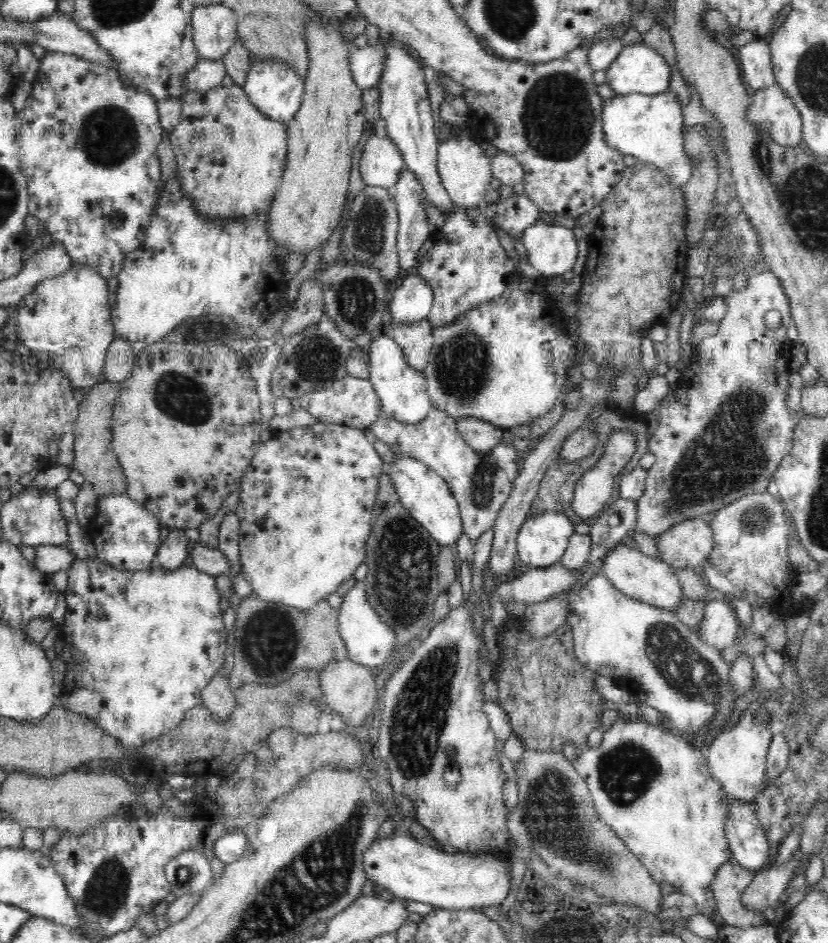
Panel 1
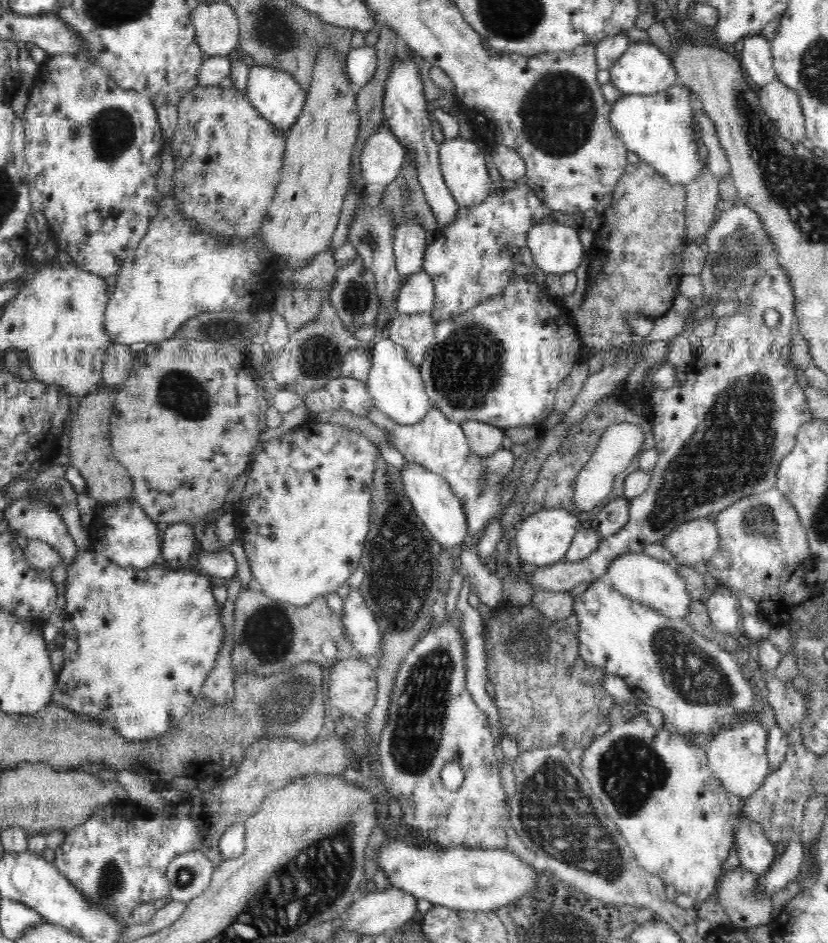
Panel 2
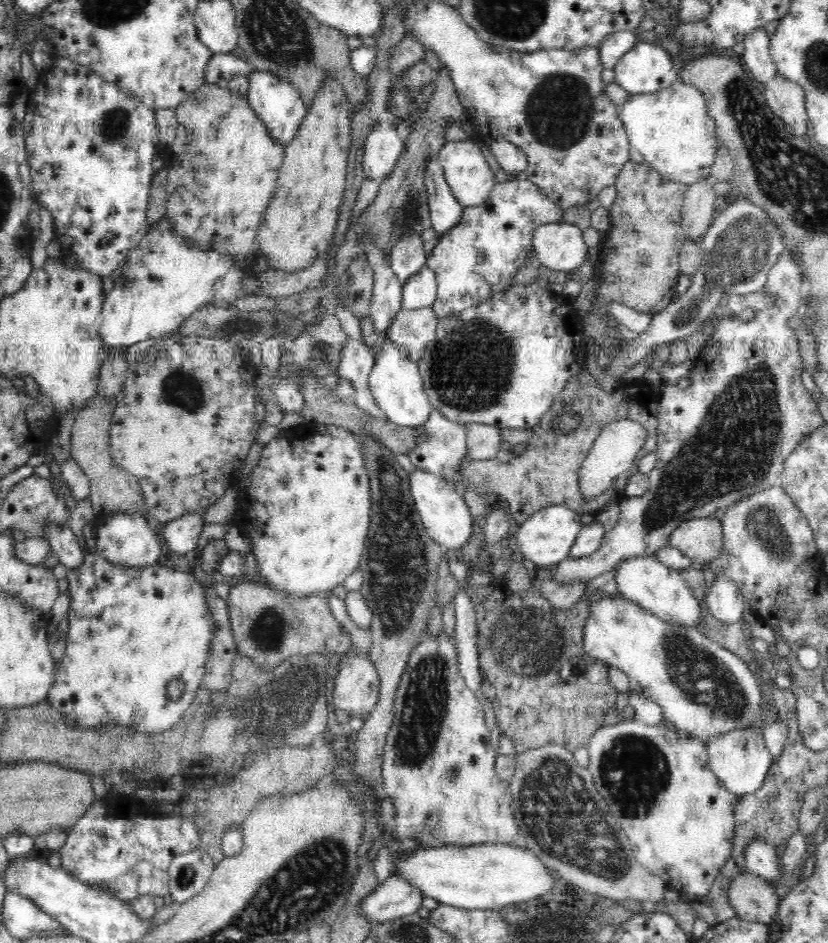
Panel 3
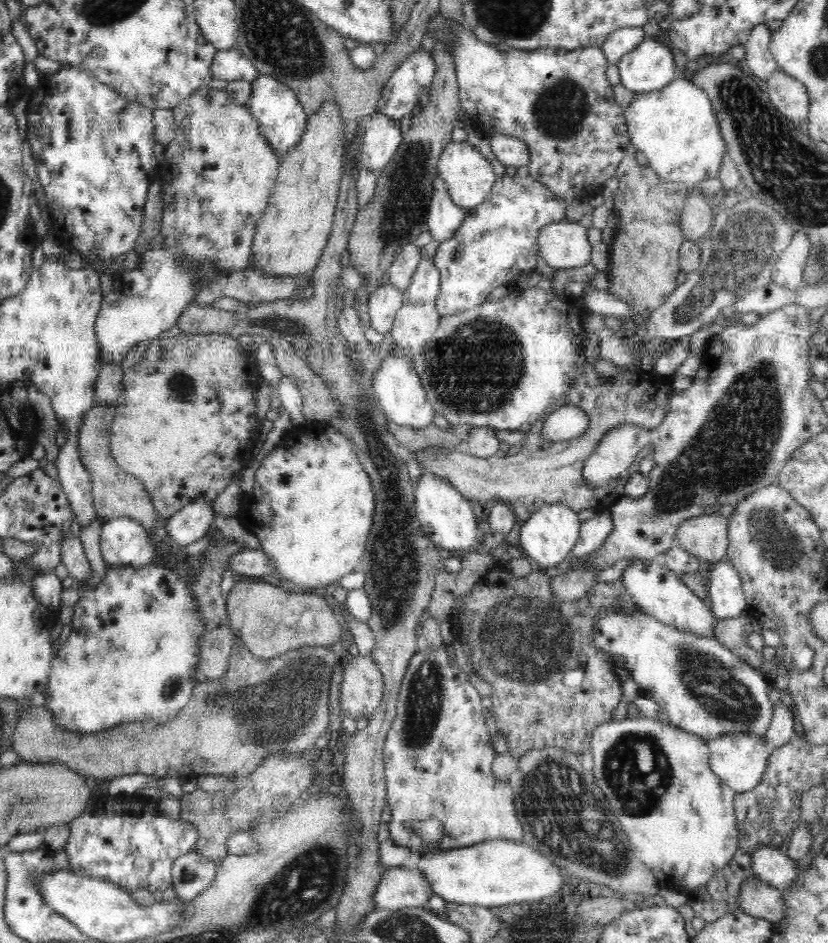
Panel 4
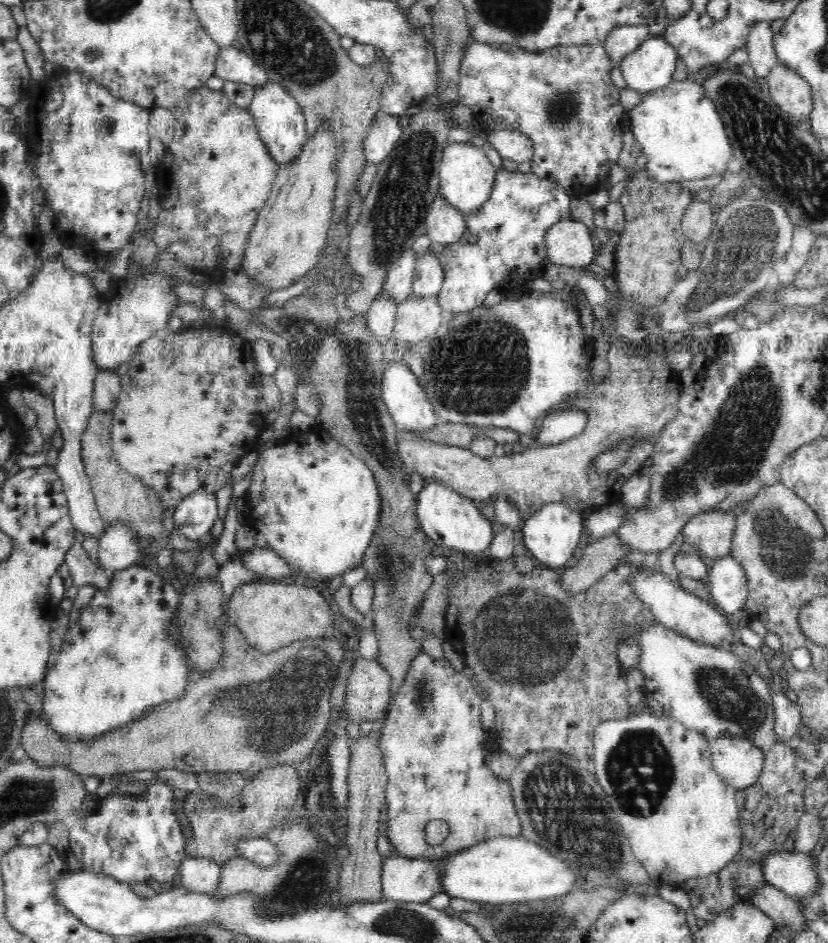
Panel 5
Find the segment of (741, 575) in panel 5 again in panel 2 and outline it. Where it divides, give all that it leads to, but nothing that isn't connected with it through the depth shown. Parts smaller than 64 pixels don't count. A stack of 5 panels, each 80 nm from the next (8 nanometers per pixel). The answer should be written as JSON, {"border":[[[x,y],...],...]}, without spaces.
{"border":[[[718,584],[713,592],[704,600],[712,627],[722,633],[734,637],[737,634],[738,616],[741,615],[740,601],[727,589]]]}

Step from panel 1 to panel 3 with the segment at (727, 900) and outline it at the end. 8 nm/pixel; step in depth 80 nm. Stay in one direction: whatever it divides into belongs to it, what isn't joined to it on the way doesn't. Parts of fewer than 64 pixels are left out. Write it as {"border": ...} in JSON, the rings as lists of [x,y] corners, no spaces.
{"border":[[[748,872],[731,880],[727,899],[736,918],[766,925],[775,919],[781,902],[770,882]]]}

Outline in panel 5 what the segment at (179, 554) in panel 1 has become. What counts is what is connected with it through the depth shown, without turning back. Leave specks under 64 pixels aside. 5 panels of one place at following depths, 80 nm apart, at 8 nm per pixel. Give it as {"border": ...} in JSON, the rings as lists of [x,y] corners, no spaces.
{"border":[[[192,492],[174,511],[174,529],[187,542],[210,534],[218,517],[216,494]]]}

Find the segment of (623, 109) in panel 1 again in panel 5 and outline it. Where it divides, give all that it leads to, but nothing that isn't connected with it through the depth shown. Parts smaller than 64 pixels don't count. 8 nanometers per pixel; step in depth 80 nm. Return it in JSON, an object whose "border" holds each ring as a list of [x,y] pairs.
{"border":[[[673,81],[668,87],[646,93],[638,105],[628,110],[628,117],[628,127],[648,159],[645,168],[655,181],[676,185],[682,180],[728,173],[732,144],[720,113],[698,82]]]}

